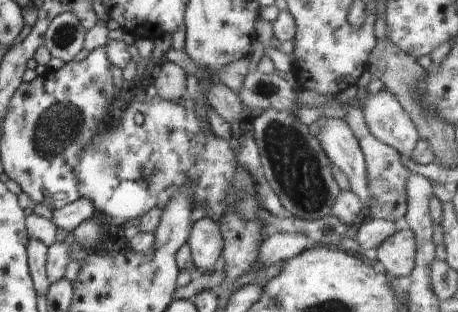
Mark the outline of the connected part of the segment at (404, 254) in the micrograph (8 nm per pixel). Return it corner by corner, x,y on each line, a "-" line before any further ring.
397,230
377,248
378,261
384,265
388,277
411,275
415,267
416,241
412,231

